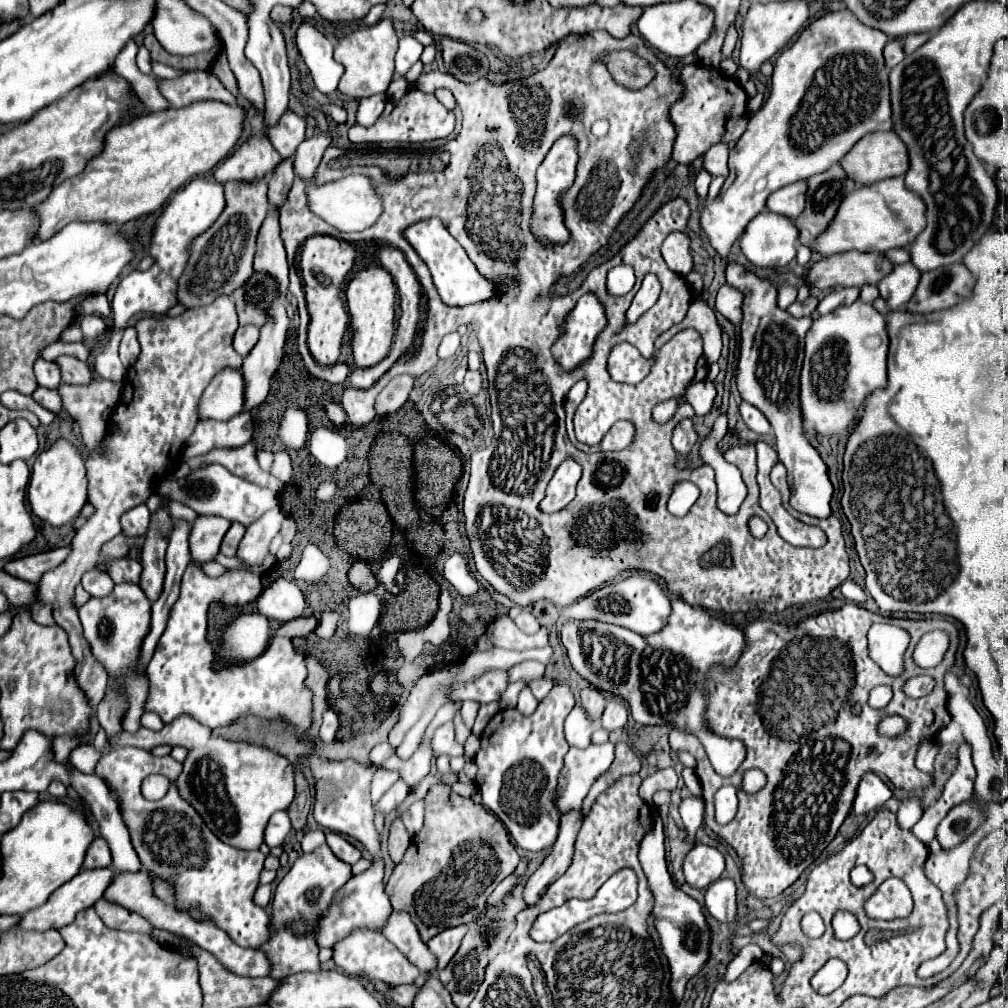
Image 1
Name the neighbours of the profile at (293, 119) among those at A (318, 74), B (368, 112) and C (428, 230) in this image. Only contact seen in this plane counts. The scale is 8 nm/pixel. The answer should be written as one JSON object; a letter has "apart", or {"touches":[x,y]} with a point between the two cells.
{"A":"apart","B":"apart","C":"apart"}

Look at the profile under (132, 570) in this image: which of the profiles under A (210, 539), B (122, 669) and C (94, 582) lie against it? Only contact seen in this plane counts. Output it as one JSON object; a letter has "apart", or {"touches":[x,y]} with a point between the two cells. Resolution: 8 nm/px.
{"A":"apart","B":{"touches":[127,582]},"C":{"touches":[109,575]}}

